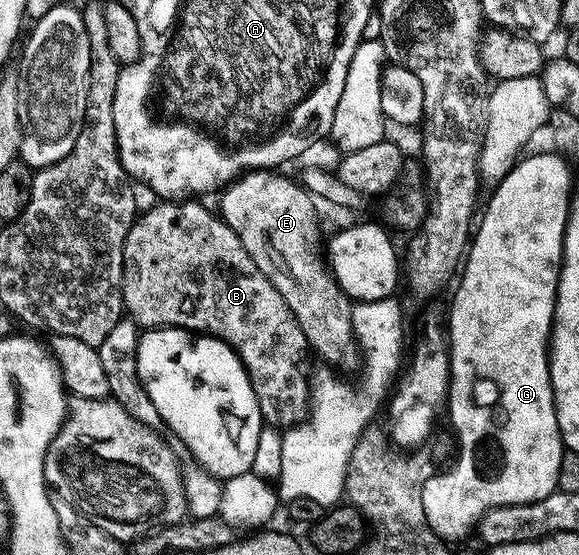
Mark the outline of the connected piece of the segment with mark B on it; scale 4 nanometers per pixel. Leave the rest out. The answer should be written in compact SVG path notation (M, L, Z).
M187 198L182 202L155 203L159 204L153 205L144 216L142 213L135 223L131 225L129 234L125 238L125 246L123 247L123 306L126 315L136 326L143 330L148 328L183 328L187 332L194 332L204 336L216 336L218 340L225 342L239 355L245 370L249 374L249 382L253 386L253 394L257 398L257 406L261 410L264 421L270 427L280 430L294 428L295 425L307 418L311 403L312 381L307 380L307 352L309 353L309 345L301 326L297 322L297 318L293 314L293 310L289 310L289 306L285 302L285 298L281 298L277 286L273 286L273 282L269 282L269 278L265 278L265 274L261 274L261 270L257 270L257 262L253 262L253 258L249 258L249 250L245 250L245 246L241 246L241 238L237 238L234 230L212 209L211 213L205 205L199 204L203 202L195 198Z

